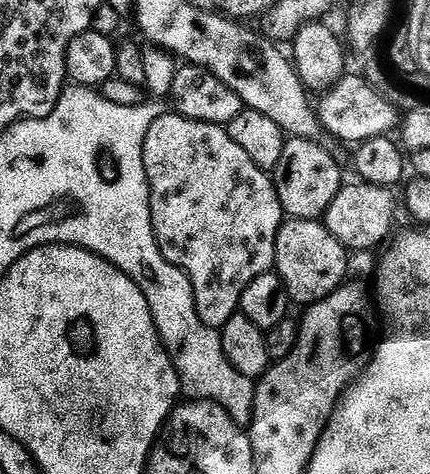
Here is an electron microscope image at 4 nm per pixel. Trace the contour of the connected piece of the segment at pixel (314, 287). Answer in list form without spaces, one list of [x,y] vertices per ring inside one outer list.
[[[316,220],[284,221],[275,238],[275,272],[284,295],[290,300],[310,306],[342,287],[347,270],[346,247],[328,233],[324,223]]]

